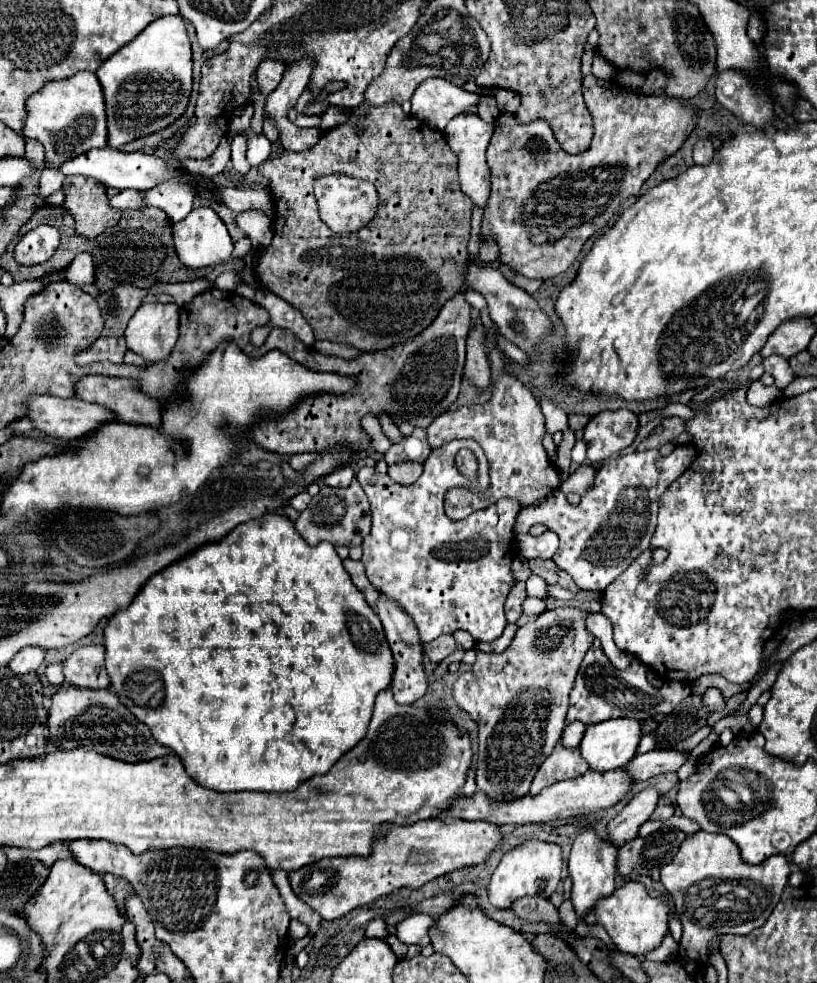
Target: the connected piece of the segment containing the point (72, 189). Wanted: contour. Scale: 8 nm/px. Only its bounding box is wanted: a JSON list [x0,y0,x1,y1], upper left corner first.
[65,179,121,237]

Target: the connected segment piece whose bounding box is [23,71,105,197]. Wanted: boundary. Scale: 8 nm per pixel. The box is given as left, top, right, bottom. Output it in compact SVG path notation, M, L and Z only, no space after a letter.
M81 71L69 79L49 81L27 103L27 117L23 123L23 135L39 141L45 147L45 171L41 175L41 197L49 197L63 183L47 183L47 173L57 173L59 167L91 149L105 147L105 99L101 85L91 71Z

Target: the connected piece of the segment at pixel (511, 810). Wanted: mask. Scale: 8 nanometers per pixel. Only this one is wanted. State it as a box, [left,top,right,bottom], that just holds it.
[447,769,633,825]

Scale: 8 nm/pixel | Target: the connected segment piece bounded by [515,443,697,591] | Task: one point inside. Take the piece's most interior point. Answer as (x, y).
(612, 524)

